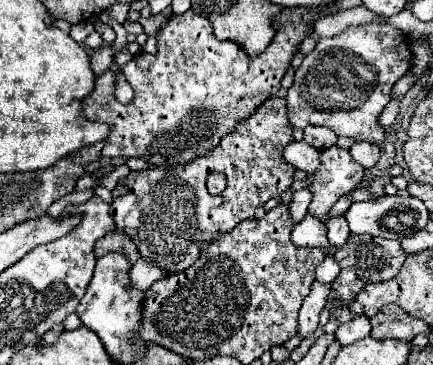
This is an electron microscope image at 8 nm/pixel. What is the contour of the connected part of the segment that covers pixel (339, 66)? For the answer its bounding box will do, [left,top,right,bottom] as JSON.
[287,22,409,144]

